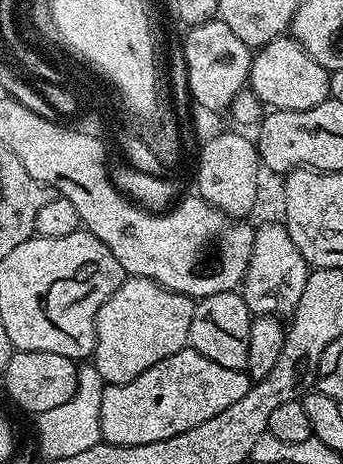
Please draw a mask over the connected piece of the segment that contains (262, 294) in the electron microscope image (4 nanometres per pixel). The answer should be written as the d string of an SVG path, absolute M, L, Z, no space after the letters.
M280 220L270 225L258 224L253 235L251 259L239 292L250 313L258 317L285 319L297 310L299 299L303 299L303 287L307 287L310 272L311 266L303 259L299 247L291 243L291 235Z

